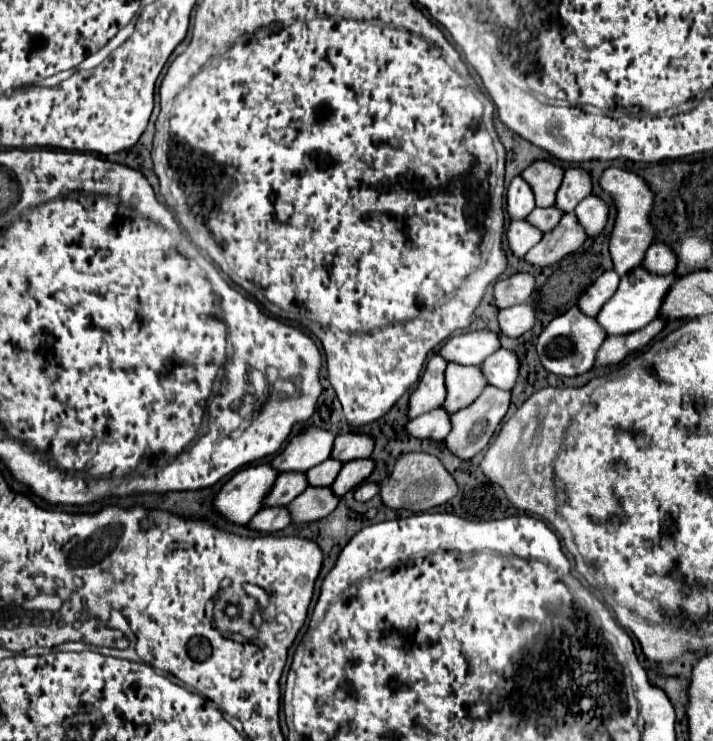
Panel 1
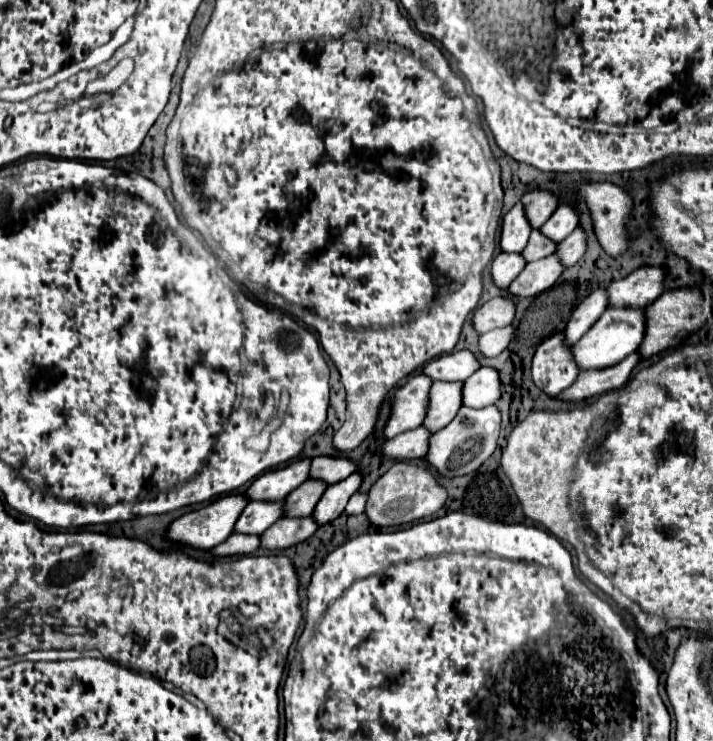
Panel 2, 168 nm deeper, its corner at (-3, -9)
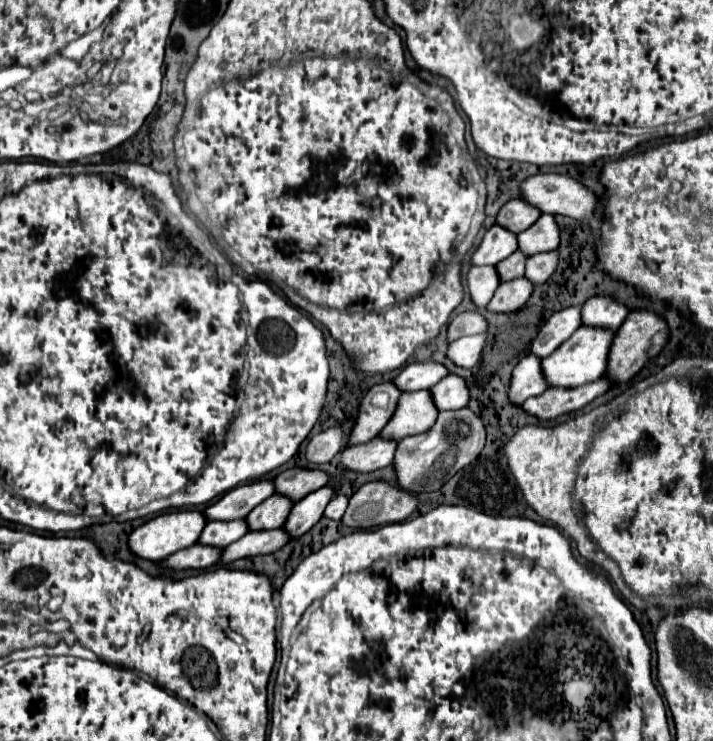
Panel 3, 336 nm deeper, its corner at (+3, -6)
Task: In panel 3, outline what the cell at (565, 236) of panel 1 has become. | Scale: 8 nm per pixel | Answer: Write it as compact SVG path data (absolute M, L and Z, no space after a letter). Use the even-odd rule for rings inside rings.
M524 276L514 278L510 282L502 282L486 308L494 312L514 312L526 304L532 290L534 290L534 282L530 282Z

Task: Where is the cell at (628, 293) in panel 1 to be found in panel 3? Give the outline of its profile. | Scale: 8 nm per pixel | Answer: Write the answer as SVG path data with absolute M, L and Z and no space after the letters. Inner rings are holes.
M580 326L570 340L566 340L554 354L542 360L542 370L548 376L550 386L566 386L566 388L576 388L586 382L592 382L594 378L600 378L602 372L608 368L608 354L610 346L614 342L616 330L610 328L598 328L598 326Z

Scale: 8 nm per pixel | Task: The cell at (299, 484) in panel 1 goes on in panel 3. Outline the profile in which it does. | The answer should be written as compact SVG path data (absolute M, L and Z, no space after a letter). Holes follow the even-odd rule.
M244 518L230 520L230 522L208 522L206 530L202 532L200 544L224 548L224 546L236 542L238 538L242 538L248 530L250 528L248 528L248 522Z

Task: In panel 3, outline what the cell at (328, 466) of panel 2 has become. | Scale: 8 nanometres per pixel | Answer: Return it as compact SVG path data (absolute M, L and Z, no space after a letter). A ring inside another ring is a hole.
M296 466L296 468L284 470L282 474L278 474L274 478L274 484L276 484L276 492L286 494L294 502L298 502L298 498L304 498L310 492L326 486L328 480L330 476L322 470L310 470L310 468Z

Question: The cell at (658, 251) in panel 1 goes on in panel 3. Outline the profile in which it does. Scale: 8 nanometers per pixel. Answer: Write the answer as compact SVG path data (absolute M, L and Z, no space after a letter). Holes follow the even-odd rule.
M596 294L588 298L582 306L582 324L618 328L628 316L628 306L618 302L608 294Z

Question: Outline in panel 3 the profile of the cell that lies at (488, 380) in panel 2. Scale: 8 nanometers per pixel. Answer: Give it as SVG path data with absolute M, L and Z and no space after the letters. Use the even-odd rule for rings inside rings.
M450 374L438 386L430 388L438 410L460 410L470 404L470 388L466 378Z

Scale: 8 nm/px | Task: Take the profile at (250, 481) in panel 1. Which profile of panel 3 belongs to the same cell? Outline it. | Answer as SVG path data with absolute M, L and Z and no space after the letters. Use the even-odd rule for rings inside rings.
M202 510L166 512L166 514L160 514L156 518L148 520L140 528L136 528L130 534L128 546L140 558L146 558L146 560L162 560L162 558L168 558L170 554L174 554L174 552L178 552L182 548L188 548L188 546L198 544L200 534L202 534L202 530L204 530L206 524L208 524L208 520L206 520L206 516L204 516Z

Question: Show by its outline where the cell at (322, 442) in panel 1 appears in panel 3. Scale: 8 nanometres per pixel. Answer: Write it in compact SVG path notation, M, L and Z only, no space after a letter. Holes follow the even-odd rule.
M256 480L242 486L236 486L234 490L226 492L216 504L208 506L204 510L208 520L234 520L234 518L246 518L260 502L270 498L274 494L274 482L272 480Z

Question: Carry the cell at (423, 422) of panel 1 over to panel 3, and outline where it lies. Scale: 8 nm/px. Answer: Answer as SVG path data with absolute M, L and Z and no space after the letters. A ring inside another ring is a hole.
M376 436L366 444L356 444L342 450L342 466L356 472L374 472L394 462L396 448L398 448L396 440Z

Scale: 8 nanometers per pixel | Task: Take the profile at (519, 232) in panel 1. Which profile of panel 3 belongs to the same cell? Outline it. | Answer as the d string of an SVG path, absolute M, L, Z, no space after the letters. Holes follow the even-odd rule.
M472 266L468 274L468 290L476 306L486 306L500 286L496 266Z

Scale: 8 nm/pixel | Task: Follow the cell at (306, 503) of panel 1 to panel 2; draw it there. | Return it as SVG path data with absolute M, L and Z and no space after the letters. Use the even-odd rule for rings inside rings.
M302 517L302 519L280 519L276 521L276 525L272 525L272 529L266 529L264 535L260 535L260 549L288 549L296 543L306 541L310 535L314 535L314 531L318 529L318 525L314 523L312 517Z

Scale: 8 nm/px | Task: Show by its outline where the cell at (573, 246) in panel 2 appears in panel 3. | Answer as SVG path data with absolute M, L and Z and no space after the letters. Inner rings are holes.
M558 248L552 252L534 254L526 262L526 278L530 278L534 284L542 284L552 276L556 266L558 266Z

